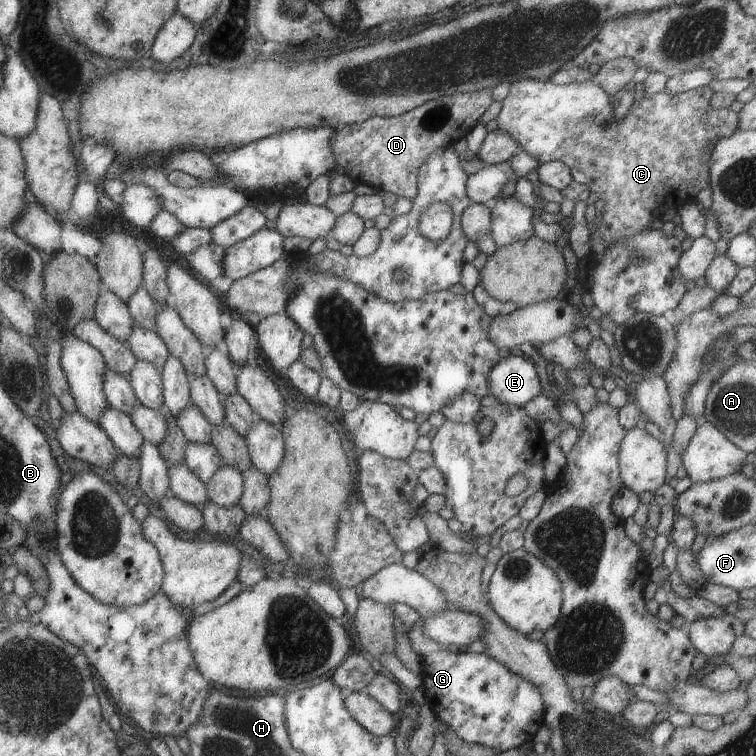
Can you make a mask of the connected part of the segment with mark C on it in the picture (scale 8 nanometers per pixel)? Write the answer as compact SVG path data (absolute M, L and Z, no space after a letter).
M525 78L525 80L519 80L519 82L509 84L508 93L500 102L500 111L494 120L497 123L497 129L501 130L501 132L505 132L505 134L509 134L518 144L519 148L527 152L527 154L530 154L531 158L535 158L539 164L551 162L553 160L563 162L563 164L569 168L573 181L585 185L590 192L593 192L599 199L603 200L603 209L600 211L601 220L599 220L596 228L599 230L603 245L605 248L608 248L613 242L625 240L625 238L637 234L639 230L645 230L645 228L649 229L649 224L651 224L655 218L660 218L661 215L669 209L677 211L677 208L683 206L689 199L695 200L696 194L702 188L709 185L707 162L710 162L710 153L707 152L705 146L707 146L707 144L715 144L717 138L721 139L722 137L727 137L737 130L737 113L728 108L711 108L711 106L709 106L711 94L711 90L707 87L695 88L675 94L667 92L665 88L661 92L655 94L645 94L645 96L642 96L637 102L632 102L627 110L627 114L620 120L617 120L617 118L613 116L615 98L610 97L598 84L594 84L592 80L585 80L581 83L575 82L566 85L556 85L549 80L543 81Z

